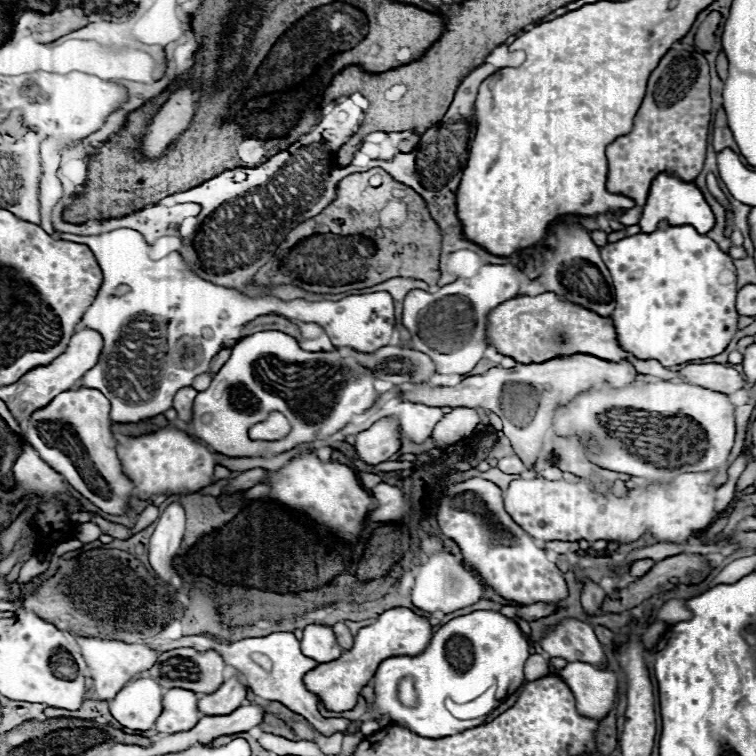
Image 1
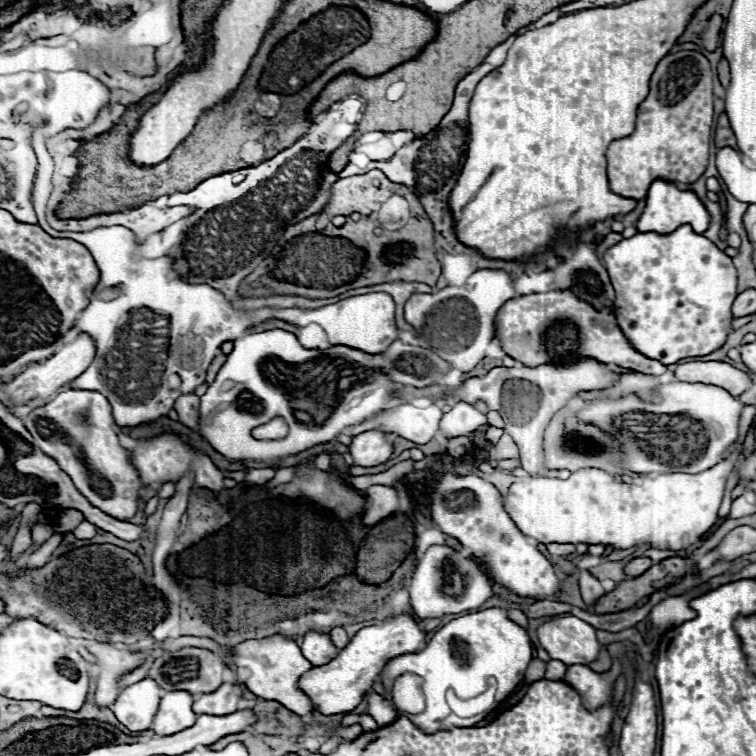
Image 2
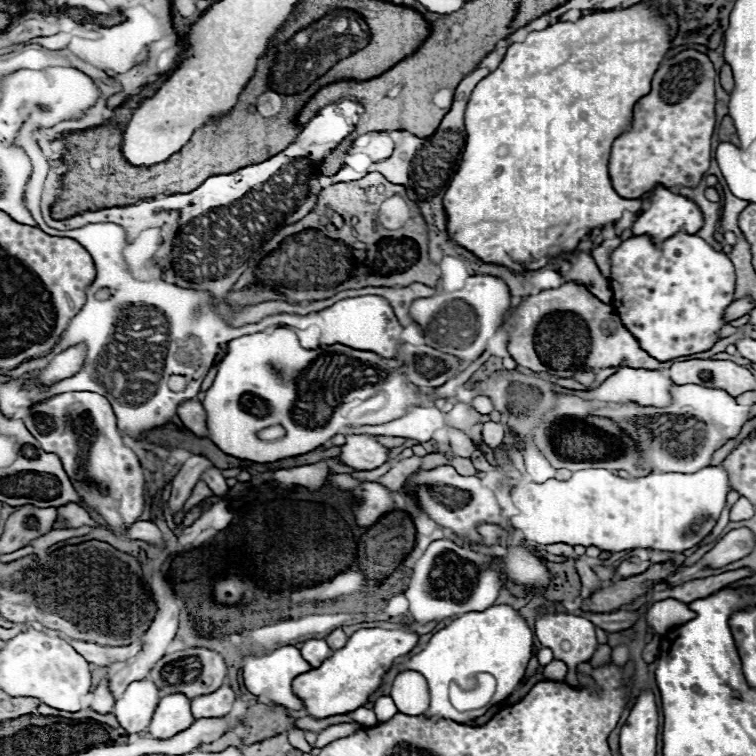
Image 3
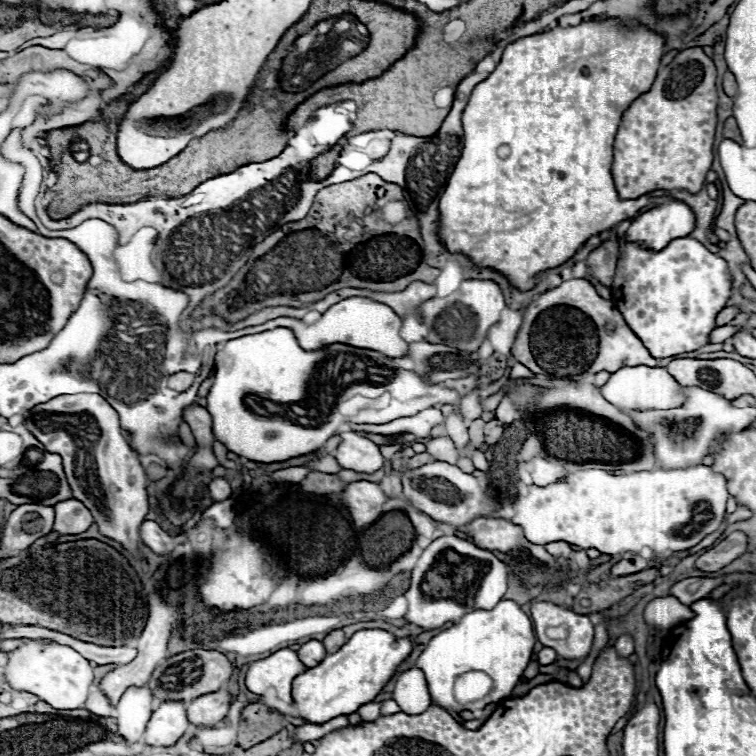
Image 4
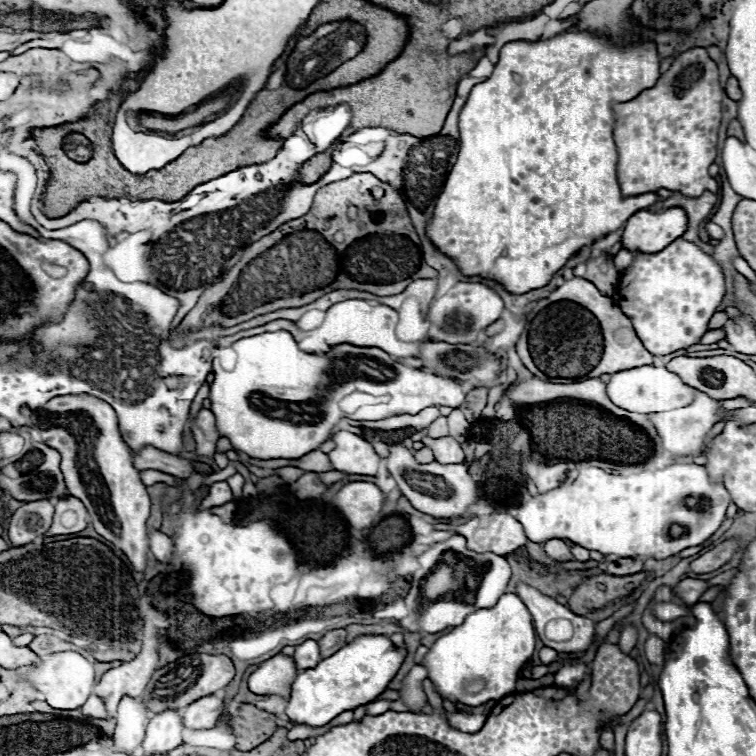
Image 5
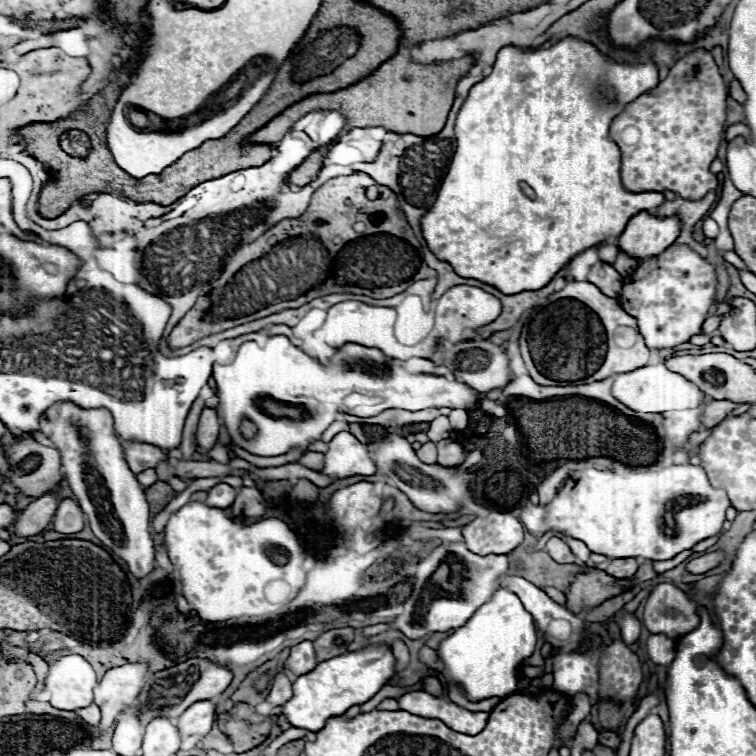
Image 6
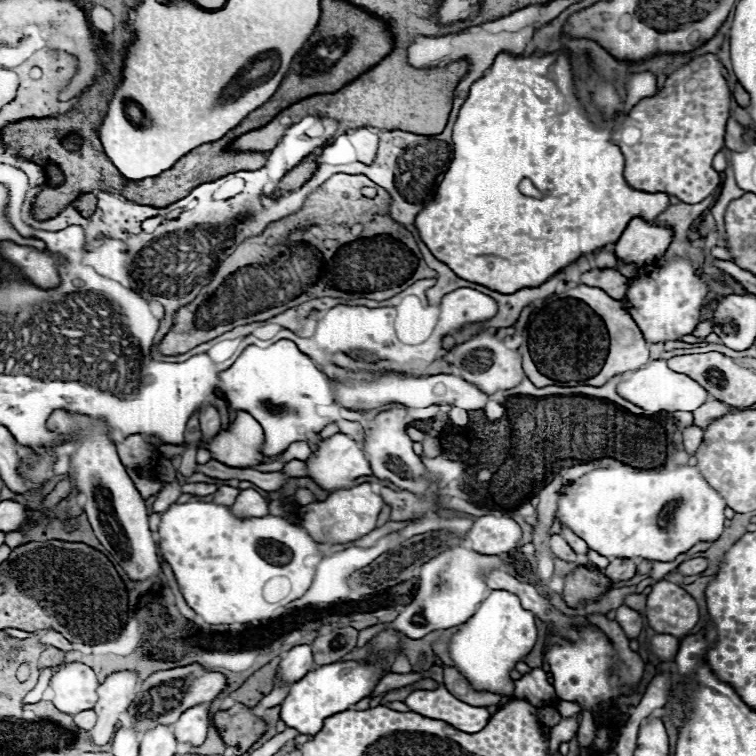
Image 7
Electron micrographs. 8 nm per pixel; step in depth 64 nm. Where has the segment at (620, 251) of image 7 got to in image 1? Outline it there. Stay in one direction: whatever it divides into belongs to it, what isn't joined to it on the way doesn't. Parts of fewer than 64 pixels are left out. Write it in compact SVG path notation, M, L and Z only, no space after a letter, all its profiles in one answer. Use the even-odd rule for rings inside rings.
M662 172L654 178L652 186L650 186L650 194L648 200L644 204L644 212L642 218L638 222L642 232L654 232L660 222L666 222L668 226L682 226L682 224L692 224L700 234L706 234L714 228L714 214L710 210L710 206L706 204L702 192L692 184L692 182L682 182L680 178Z

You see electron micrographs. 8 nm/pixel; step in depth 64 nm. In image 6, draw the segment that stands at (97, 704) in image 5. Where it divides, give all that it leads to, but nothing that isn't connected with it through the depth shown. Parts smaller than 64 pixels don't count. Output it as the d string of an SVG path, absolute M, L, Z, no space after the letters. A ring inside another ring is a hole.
M92 704L92 706L88 706L88 708L80 708L76 714L78 714L78 718L80 718L86 726L94 726L94 724L98 724L98 720L100 720L100 708L98 708L96 704Z

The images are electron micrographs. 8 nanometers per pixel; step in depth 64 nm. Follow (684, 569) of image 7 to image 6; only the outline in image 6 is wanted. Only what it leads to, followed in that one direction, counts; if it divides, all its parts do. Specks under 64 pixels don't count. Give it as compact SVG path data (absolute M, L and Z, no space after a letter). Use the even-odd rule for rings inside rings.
M724 552L704 554L704 556L700 556L700 558L690 560L690 562L686 564L686 570L688 570L690 574L704 574L704 572L712 570L714 566L718 566L718 564L722 562L722 558L724 558Z

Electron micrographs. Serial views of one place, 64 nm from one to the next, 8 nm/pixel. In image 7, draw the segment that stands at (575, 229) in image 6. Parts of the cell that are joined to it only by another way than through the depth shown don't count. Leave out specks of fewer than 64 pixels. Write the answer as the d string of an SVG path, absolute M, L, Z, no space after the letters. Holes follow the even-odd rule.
M558 52L558 54L528 56L528 58L512 56L512 54L498 54L490 72L486 76L482 76L482 80L476 80L472 84L470 96L462 104L458 120L454 122L454 130L452 130L454 156L450 160L450 166L444 174L444 180L438 184L434 200L430 200L430 204L426 204L426 208L422 208L422 212L418 212L418 216L416 216L416 228L420 232L422 242L430 248L430 252L440 262L450 266L452 272L456 272L460 278L488 286L488 288L494 288L496 292L518 292L518 288L540 286L542 282L546 282L550 276L554 276L558 270L566 268L568 264L572 264L580 256L584 256L588 252L596 252L596 250L604 248L606 244L616 242L632 218L644 218L646 222L656 220L656 216L660 216L670 206L668 194L664 194L664 192L642 192L642 190L634 190L626 184L626 180L624 180L624 156L622 156L620 148L616 144L612 144L610 134L612 134L612 130L594 126L594 122L586 116L586 112L584 112L584 108L582 108L582 104L580 104L580 100L574 92L572 66L570 66L568 54ZM650 72L630 74L626 80L626 106L638 104L642 98L650 98L656 94L656 76ZM524 178L532 180L536 184L536 188L540 188L542 192L548 192L548 194L542 200L524 196L518 190L518 184Z

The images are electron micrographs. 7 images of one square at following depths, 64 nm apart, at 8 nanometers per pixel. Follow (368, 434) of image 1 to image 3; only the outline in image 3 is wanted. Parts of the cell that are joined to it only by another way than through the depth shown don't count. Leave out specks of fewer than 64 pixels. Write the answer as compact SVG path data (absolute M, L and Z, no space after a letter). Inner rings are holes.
M348 434L346 444L340 448L338 460L354 470L374 470L382 466L388 456L386 448L368 434Z

